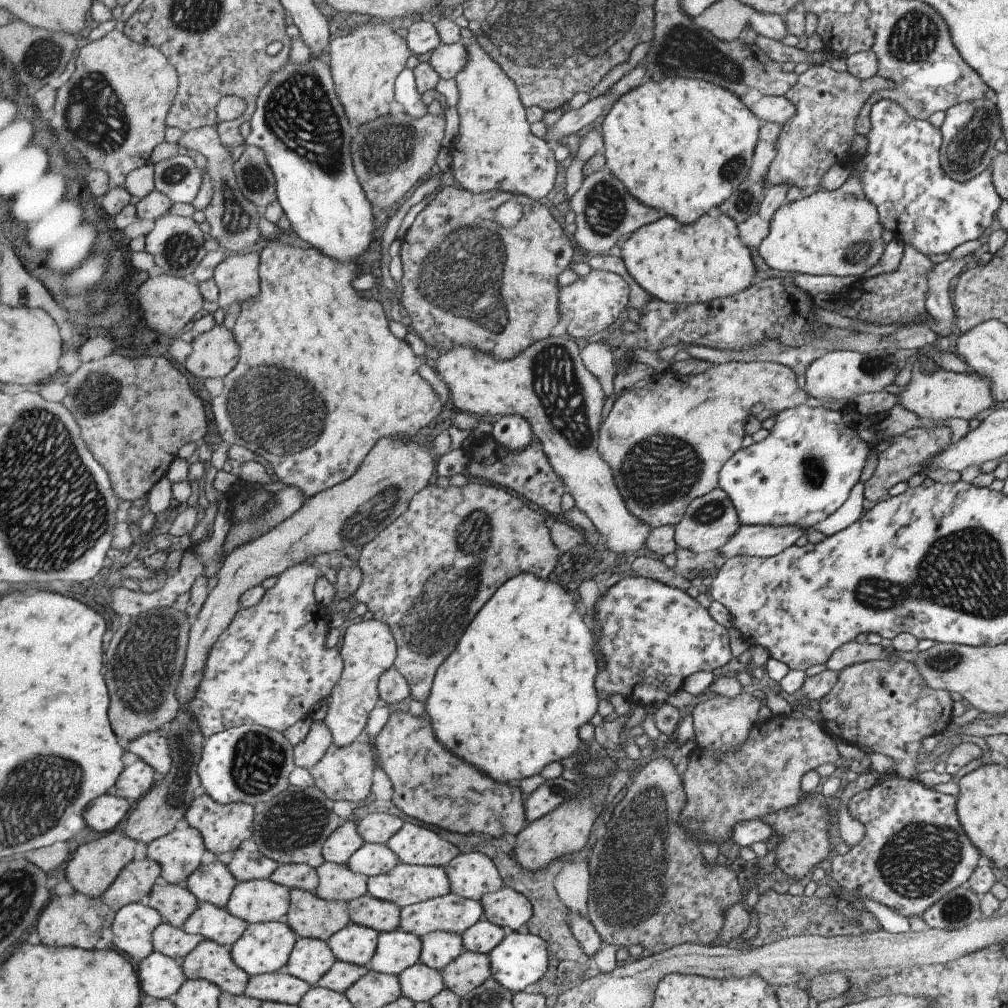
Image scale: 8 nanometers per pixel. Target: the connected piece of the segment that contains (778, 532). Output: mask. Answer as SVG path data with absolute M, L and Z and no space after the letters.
M741 525L737 534L719 546L715 552L723 558L746 555L769 557L787 550L796 540L806 534L809 528L798 526Z

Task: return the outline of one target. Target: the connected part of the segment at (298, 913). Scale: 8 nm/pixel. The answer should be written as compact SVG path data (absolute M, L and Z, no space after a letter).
M292 890L292 905L283 919L293 928L298 938L317 938L329 941L351 922L349 903L329 901L316 893Z

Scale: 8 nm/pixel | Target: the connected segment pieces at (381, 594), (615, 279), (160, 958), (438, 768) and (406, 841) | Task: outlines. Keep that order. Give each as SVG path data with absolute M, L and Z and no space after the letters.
M468 478L468 483L463 487L449 486L449 488L443 488L443 486L437 486L437 484L432 482L421 490L421 494L417 494L413 498L407 514L403 514L399 520L393 522L392 526L383 530L373 542L369 542L369 544L364 546L358 562L361 570L363 570L363 582L361 582L361 586L359 586L354 598L357 603L365 604L368 610L373 613L374 618L385 620L391 626L398 647L398 656L394 667L409 680L411 697L413 699L423 704L429 701L440 667L444 665L445 660L457 648L457 644L463 638L467 626L475 620L475 616L479 614L481 608L493 598L493 594L496 594L497 590L500 590L501 586L505 585L505 582L527 572L537 574L537 578L545 578L545 580L548 580L549 576L551 577L553 570L556 570L557 564L560 562L561 553L559 548L553 544L551 529L545 522L547 522L547 518L538 509L531 508L523 498L515 496L513 492L509 492L505 488L497 488L495 484L479 480L479 478Z
M593 270L587 276L581 276L575 284L561 287L560 313L569 314L571 312L573 314L569 325L569 336L575 340L581 340L581 338L589 340L595 334L603 332L605 328L611 328L619 320L619 316L623 314L623 310L628 308L631 298L630 293L629 284L623 276L601 270Z
M159 951L153 952L138 966L143 992L158 1000L173 999L188 981L182 961Z
M393 708L387 724L383 730L377 735L374 741L374 748L376 750L376 759L378 766L383 768L387 772L387 776L391 778L393 784L393 797L392 802L396 805L403 813L423 821L425 824L435 825L439 828L449 830L453 833L461 833L467 835L481 835L488 834L492 837L503 837L505 832L513 832L513 834L519 835L529 824L527 822L527 811L525 798L522 796L521 790L517 784L503 784L503 782L497 782L493 780L489 774L483 774L479 768L471 766L469 762L465 762L463 758L459 758L457 754L453 754L445 744L441 744L441 740L437 740L437 734L433 729L433 722L429 718L429 714L424 712L419 716L413 716L409 713L409 710L402 711L398 708Z
M407 822L387 845L399 854L402 863L447 867L461 852L435 830Z

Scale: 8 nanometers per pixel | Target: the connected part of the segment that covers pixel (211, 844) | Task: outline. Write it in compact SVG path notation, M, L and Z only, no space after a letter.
M206 793L193 800L193 804L189 806L186 821L190 827L197 828L203 834L205 846L215 855L237 851L245 840L254 837L256 829L255 808L251 804L237 802L224 805L216 802Z

